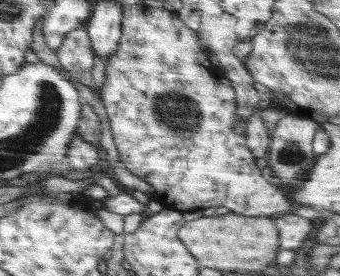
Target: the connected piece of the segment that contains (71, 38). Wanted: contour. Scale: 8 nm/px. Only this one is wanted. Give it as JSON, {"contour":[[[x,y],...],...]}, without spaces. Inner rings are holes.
{"contour":[[[85,25],[65,35],[63,44],[56,50],[56,55],[65,71],[79,83],[91,88],[95,96],[100,99],[101,91],[95,86],[91,75],[94,53]]]}

